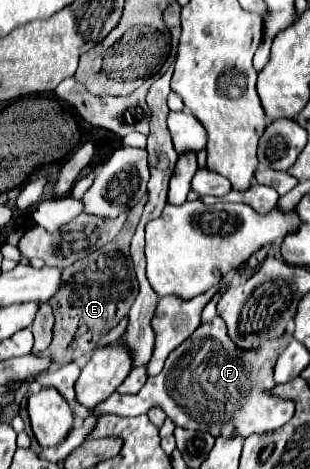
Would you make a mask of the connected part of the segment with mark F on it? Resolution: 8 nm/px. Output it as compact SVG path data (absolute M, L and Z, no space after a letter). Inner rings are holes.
M220 316L214 320L202 324L178 350L174 350L164 370L148 378L144 388L138 394L122 396L114 392L102 406L96 410L86 410L78 406L74 396L74 385L80 374L80 368L70 362L58 370L46 372L38 376L34 382L42 386L54 386L60 390L60 394L68 400L70 408L76 416L88 418L92 414L118 414L118 416L138 416L148 414L150 408L162 408L170 420L174 420L176 426L188 428L188 430L208 430L214 438L232 438L238 434L240 438L248 438L252 434L264 434L278 430L294 416L294 400L284 400L278 396L268 394L276 382L274 382L274 362L282 348L288 342L288 334L284 334L278 340L268 340L260 350L250 354L238 350L234 342L228 338L226 324Z

